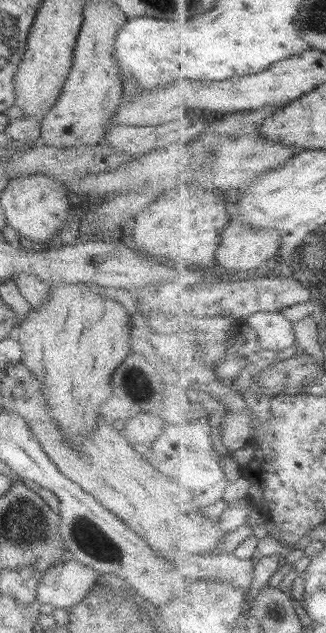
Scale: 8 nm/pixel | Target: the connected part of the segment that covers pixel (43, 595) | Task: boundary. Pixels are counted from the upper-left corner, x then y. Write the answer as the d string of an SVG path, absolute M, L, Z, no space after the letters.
M73 559L54 563L41 574L35 599L56 609L72 607L96 583L96 576L91 567Z

